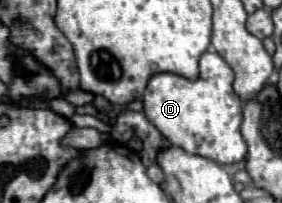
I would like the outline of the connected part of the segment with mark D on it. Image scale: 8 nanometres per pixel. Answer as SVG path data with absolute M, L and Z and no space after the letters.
M207 51L201 55L199 61L199 69L201 75L197 81L189 81L181 75L173 75L173 73L159 73L155 77L151 77L151 81L147 83L145 95L143 95L143 113L145 117L159 129L159 133L175 147L181 147L183 151L187 151L189 155L199 155L205 159L211 159L215 163L237 163L241 159L245 159L247 155L247 143L241 135L241 99L239 95L233 91L233 69L215 53L215 51Z

